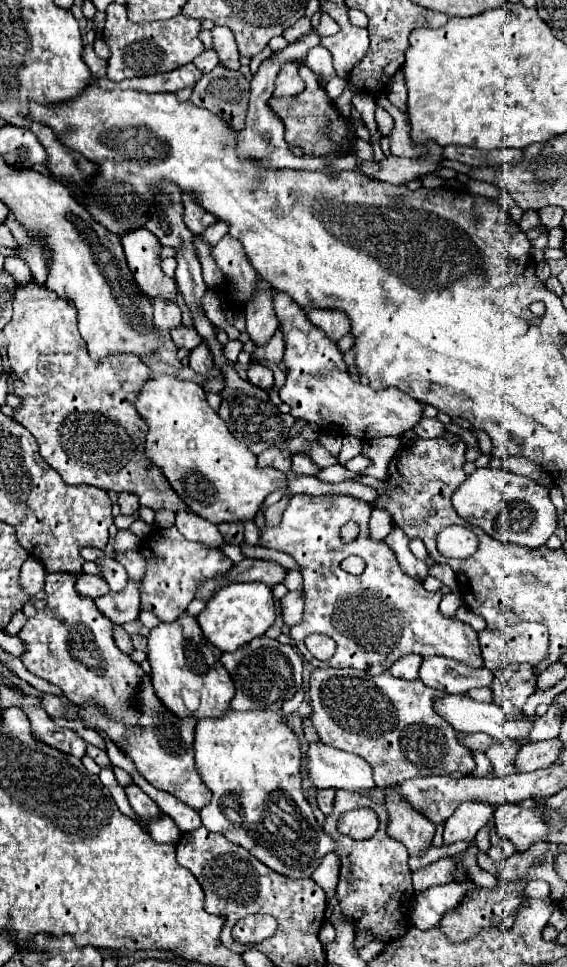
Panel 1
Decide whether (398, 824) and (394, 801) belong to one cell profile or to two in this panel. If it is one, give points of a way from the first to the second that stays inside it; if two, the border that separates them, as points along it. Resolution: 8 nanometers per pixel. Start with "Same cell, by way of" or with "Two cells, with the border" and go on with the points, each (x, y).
Same cell, by way of (396, 813)

